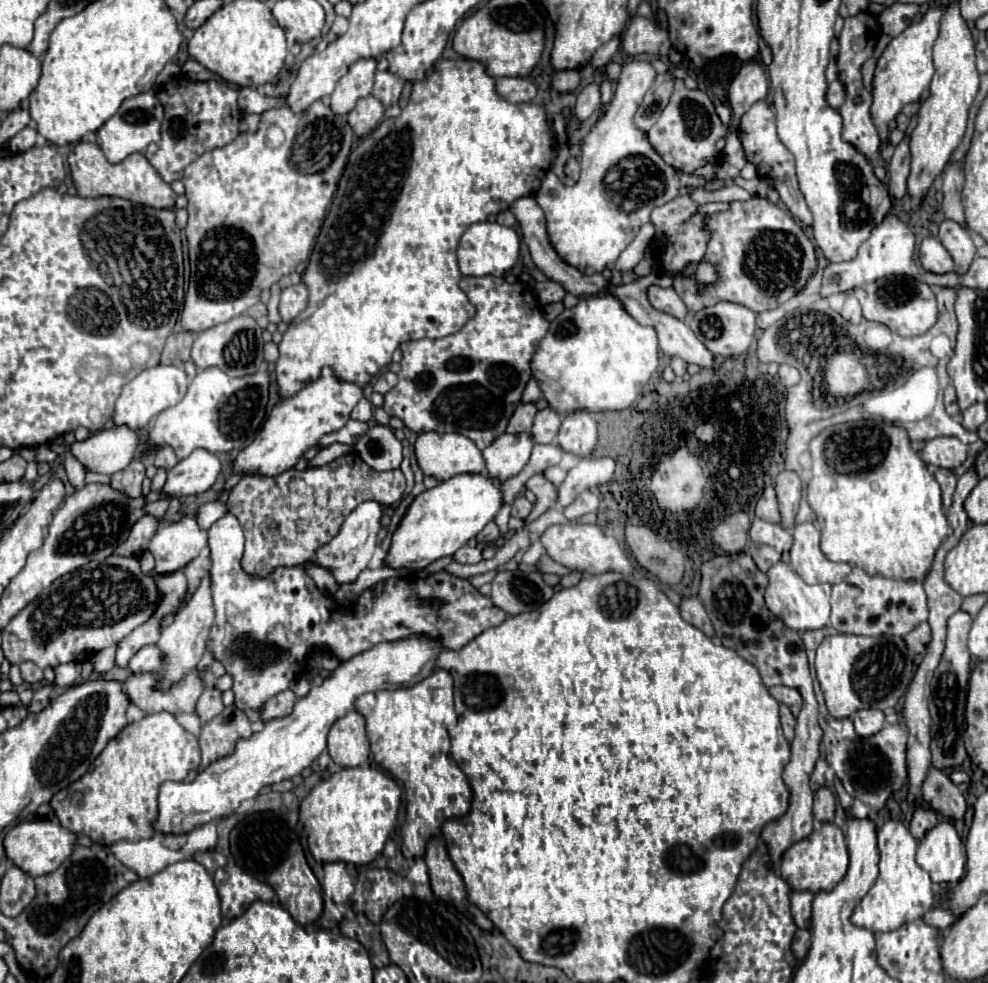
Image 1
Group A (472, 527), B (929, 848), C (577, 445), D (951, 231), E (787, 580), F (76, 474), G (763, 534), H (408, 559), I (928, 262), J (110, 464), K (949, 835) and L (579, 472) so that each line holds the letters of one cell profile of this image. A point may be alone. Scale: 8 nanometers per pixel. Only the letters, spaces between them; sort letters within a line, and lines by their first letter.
A H
B K
C
D
E
F
G
I
J
L

